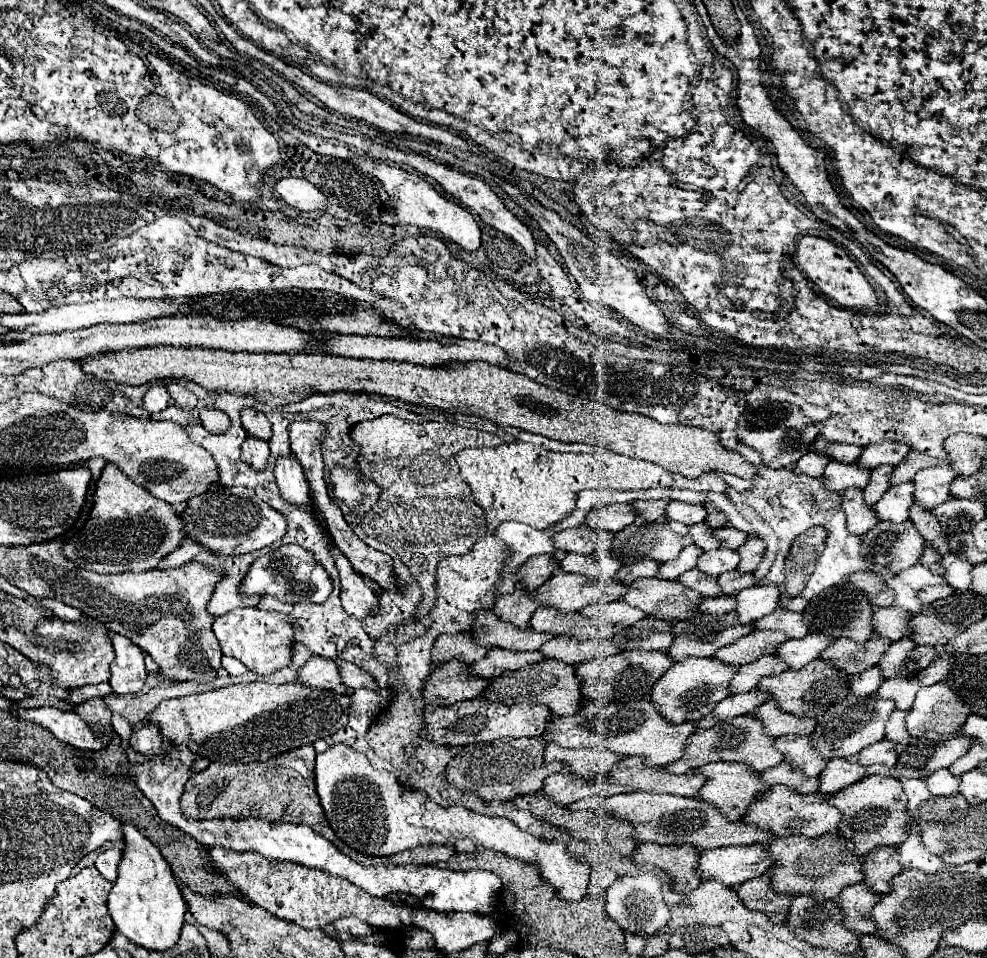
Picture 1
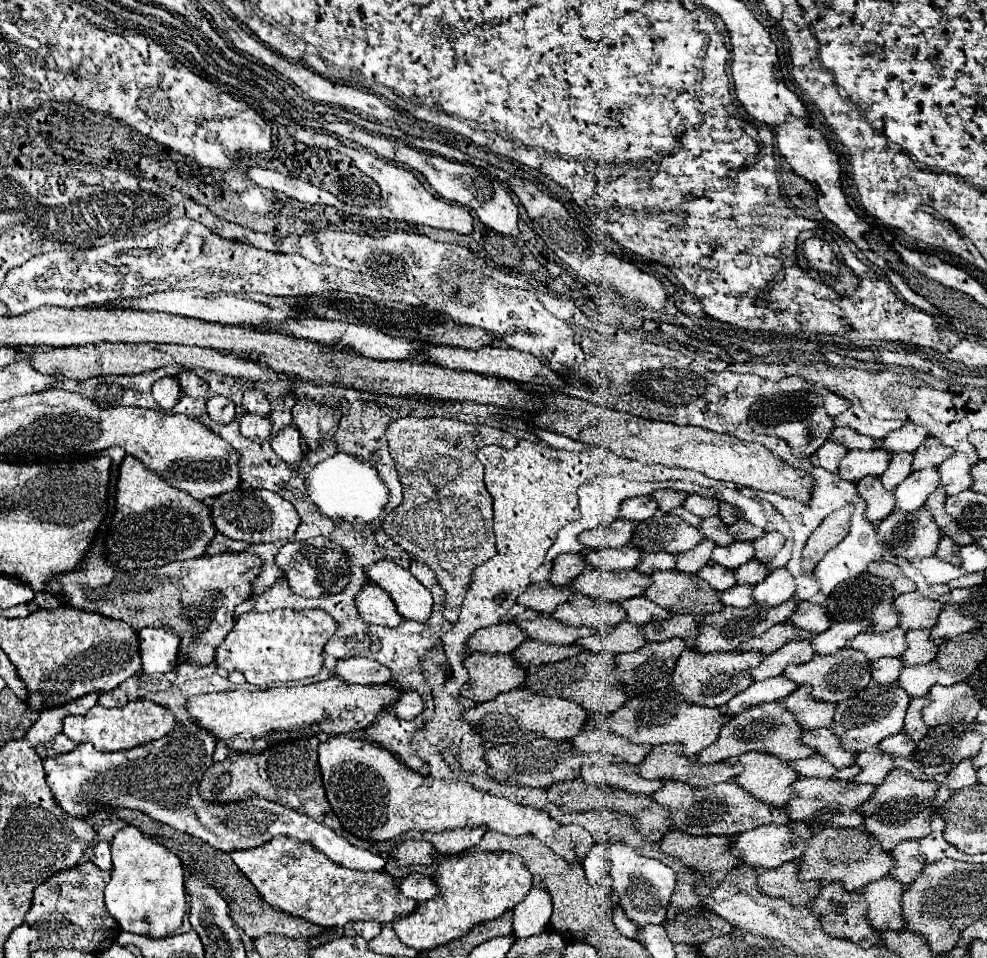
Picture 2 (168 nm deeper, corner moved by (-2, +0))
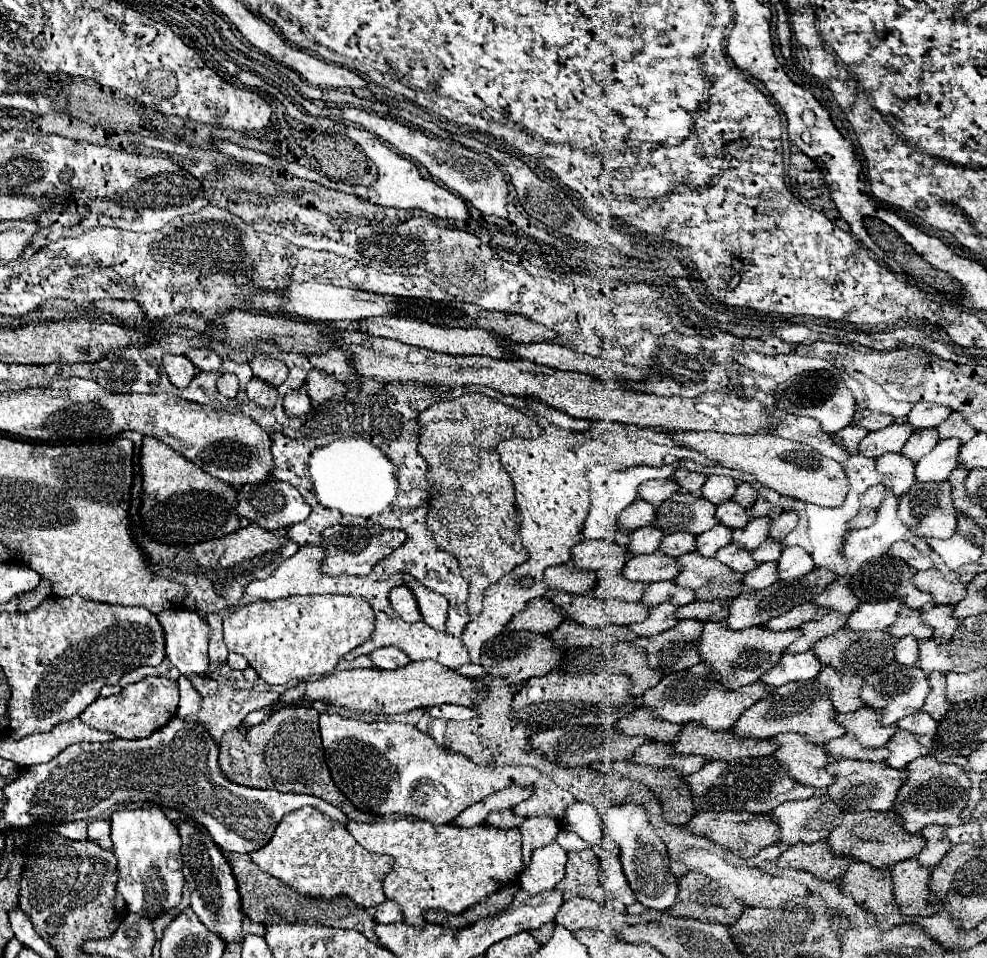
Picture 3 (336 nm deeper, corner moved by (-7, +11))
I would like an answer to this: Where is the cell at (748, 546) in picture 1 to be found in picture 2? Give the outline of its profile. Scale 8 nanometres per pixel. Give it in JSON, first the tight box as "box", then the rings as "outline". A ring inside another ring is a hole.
{"box":[754,530,784,562],"outline":[[[772,530],[764,538],[754,540],[754,550],[756,550],[754,558],[758,562],[768,562],[768,560],[772,560],[780,552],[782,546],[784,546],[784,536],[780,532]]]}

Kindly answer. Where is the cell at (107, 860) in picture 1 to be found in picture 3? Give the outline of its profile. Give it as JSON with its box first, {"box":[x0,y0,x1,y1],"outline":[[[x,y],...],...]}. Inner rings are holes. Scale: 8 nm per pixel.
{"box":[89,821,111,851],"outline":[[[91,821],[89,827],[89,839],[95,841],[101,849],[111,851],[111,839],[109,839],[109,821]]]}

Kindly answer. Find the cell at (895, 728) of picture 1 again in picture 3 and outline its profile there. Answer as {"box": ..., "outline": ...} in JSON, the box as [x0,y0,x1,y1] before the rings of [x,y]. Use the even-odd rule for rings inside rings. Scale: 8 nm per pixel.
{"box":[923,673,949,721],"outline":[[[931,673],[927,679],[931,685],[931,693],[927,695],[923,711],[931,713],[931,717],[935,717],[939,721],[949,709],[949,701],[945,699],[945,675],[943,673]]]}

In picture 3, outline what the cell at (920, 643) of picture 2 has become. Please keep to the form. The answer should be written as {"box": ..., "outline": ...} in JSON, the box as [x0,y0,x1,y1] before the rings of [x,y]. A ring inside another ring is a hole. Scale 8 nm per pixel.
{"box":[921,605,957,645],"outline":[[[937,605],[937,607],[929,607],[921,613],[923,623],[931,625],[933,635],[931,639],[939,645],[939,643],[947,643],[953,635],[953,631],[957,629],[957,619],[953,619],[953,607],[951,605]]]}

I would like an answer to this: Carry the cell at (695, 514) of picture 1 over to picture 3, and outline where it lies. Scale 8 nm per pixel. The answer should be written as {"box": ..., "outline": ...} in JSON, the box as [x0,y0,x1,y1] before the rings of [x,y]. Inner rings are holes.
{"box":[701,475,735,505],"outline":[[[711,475],[701,489],[701,497],[715,505],[729,501],[733,493],[735,493],[735,481],[731,477],[717,477],[717,475]]]}

